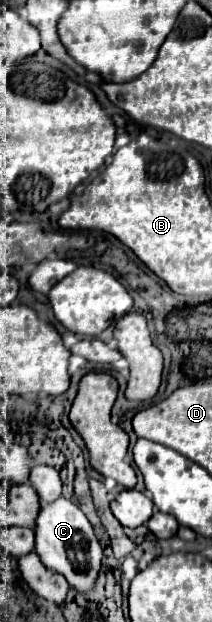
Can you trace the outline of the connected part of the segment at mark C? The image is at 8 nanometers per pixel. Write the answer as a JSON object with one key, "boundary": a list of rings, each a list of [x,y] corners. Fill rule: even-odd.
{"boundary":[[[60,497],[54,503],[42,505],[34,533],[36,533],[34,551],[38,551],[42,563],[46,567],[62,573],[68,579],[72,589],[76,589],[80,593],[88,593],[94,587],[98,571],[100,571],[102,547],[92,531],[90,521],[82,513],[82,509],[66,497]]]}

